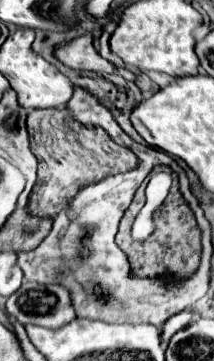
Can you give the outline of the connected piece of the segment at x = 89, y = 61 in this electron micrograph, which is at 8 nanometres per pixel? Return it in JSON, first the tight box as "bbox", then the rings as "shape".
{"bbox":[56,34,116,74],"shape":[[[84,34],[72,42],[66,42],[56,48],[56,56],[62,60],[62,64],[76,68],[76,70],[88,70],[88,72],[106,72],[116,74],[116,66],[102,58],[96,48],[92,46],[92,36]]]}

